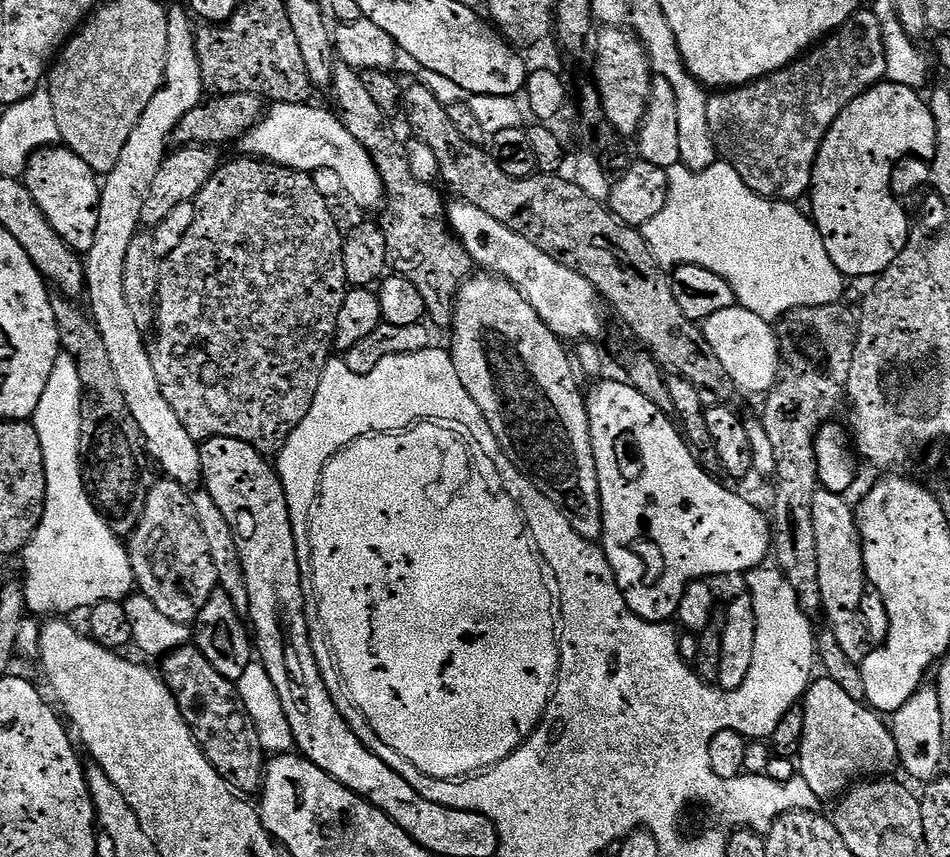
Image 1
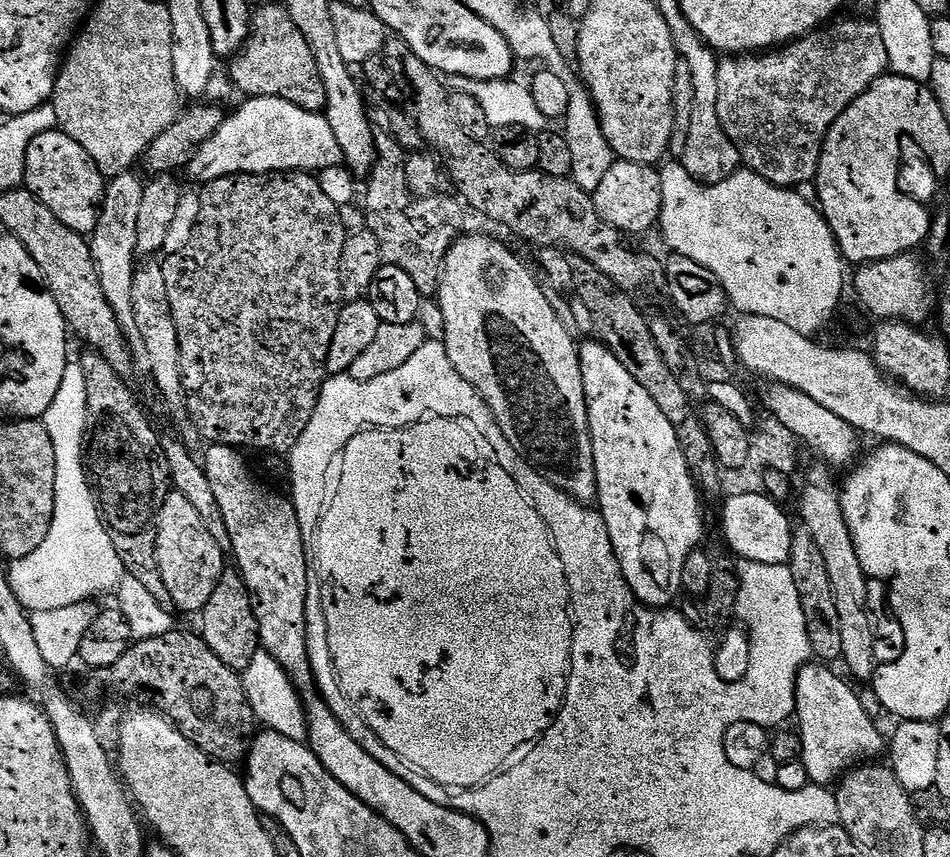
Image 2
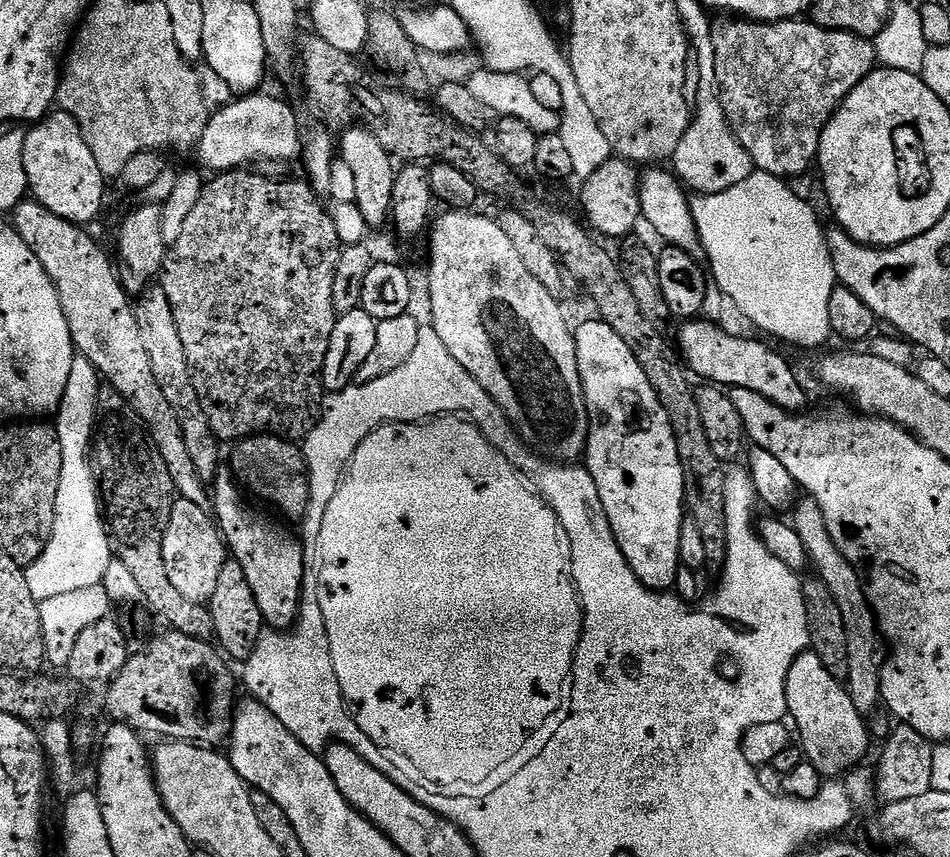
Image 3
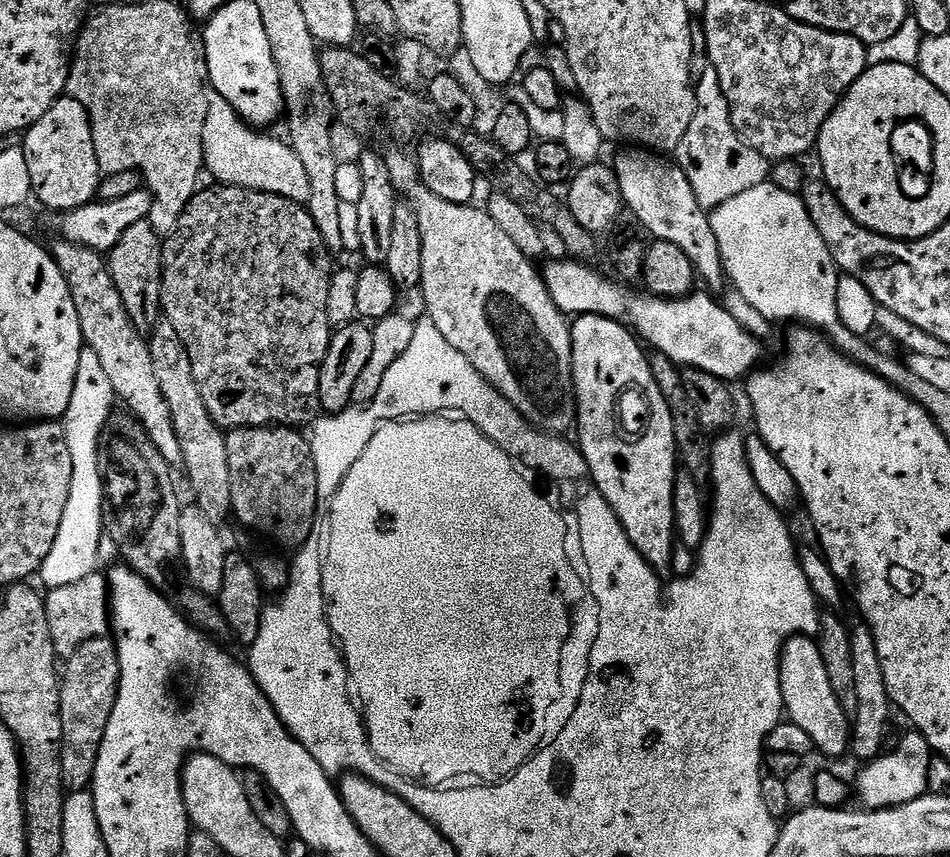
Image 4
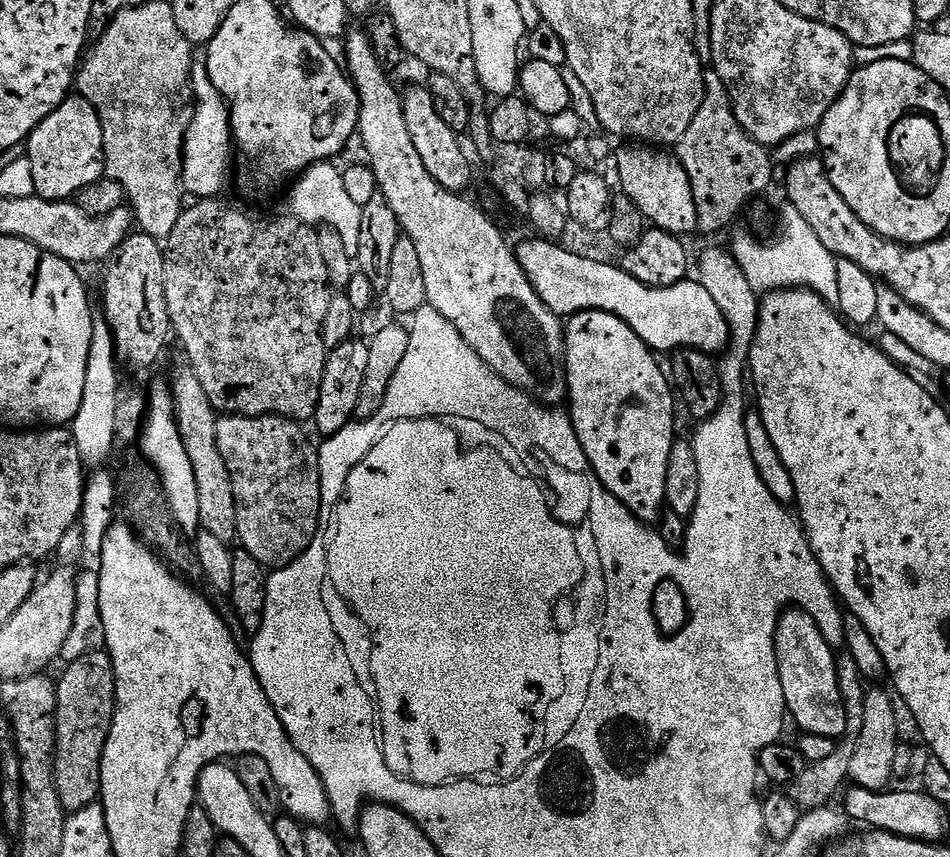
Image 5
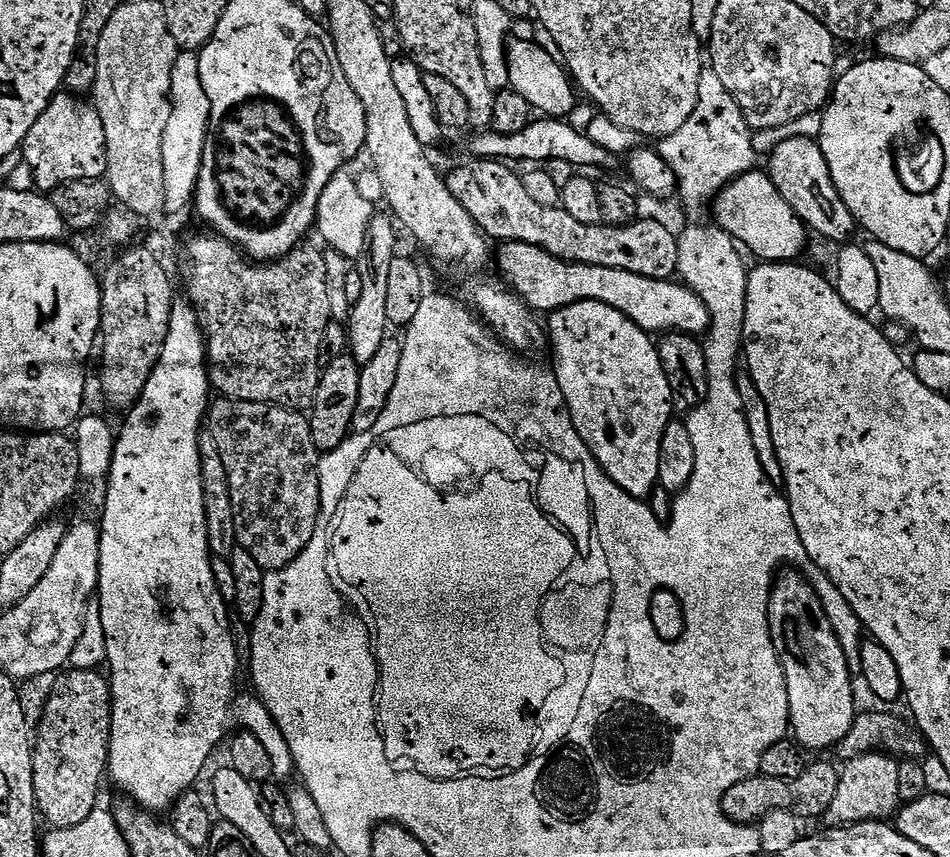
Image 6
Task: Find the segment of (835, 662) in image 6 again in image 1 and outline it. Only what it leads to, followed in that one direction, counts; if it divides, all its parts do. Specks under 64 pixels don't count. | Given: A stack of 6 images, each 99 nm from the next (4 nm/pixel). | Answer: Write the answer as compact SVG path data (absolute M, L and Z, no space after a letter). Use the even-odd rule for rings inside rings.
M827 678L813 679L802 697L802 707L804 733L798 757L798 775L805 780L805 788L812 791L817 801L828 800L831 796L839 797L861 778L876 778L881 774L891 773L888 771L897 767L900 754L896 749L891 727L885 721L883 724L880 721L883 719L867 703L850 698L850 694L846 694L846 690L838 686L838 682Z

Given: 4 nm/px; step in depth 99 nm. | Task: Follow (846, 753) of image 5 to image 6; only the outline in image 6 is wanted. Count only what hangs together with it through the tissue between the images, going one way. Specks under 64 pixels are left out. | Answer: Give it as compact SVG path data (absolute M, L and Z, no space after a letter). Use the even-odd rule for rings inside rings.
M809 763L801 776L793 780L766 778L759 774L751 776L749 780L738 782L738 786L730 786L730 790L726 790L720 808L727 820L749 826L761 821L771 810L788 811L804 822L815 816L823 817L830 810L830 802L834 802L840 781L840 772L835 768L837 765L832 764Z

